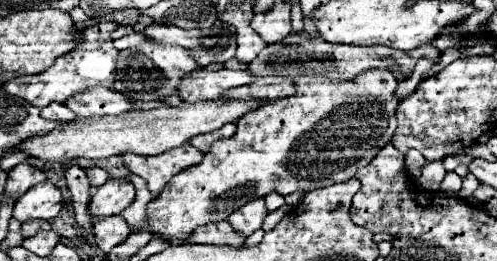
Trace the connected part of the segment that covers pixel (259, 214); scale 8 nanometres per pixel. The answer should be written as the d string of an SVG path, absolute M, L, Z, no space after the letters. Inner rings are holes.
M255 199L255 201L249 201L245 207L241 207L239 211L231 213L227 221L231 223L233 231L249 237L253 231L261 229L265 217L267 217L265 199Z

